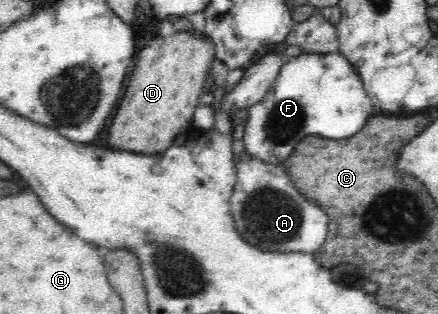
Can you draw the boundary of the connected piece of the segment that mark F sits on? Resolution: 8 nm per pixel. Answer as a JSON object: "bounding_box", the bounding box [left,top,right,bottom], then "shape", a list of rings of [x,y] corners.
{"bounding_box":[243,51,373,166],"shape":[[[339,51],[327,54],[301,53],[290,57],[281,67],[281,72],[271,85],[269,92],[259,102],[248,108],[248,117],[243,129],[244,151],[275,166],[282,166],[294,148],[309,134],[341,140],[357,134],[367,120],[373,116],[373,104],[365,93],[363,82],[353,66]]]}

